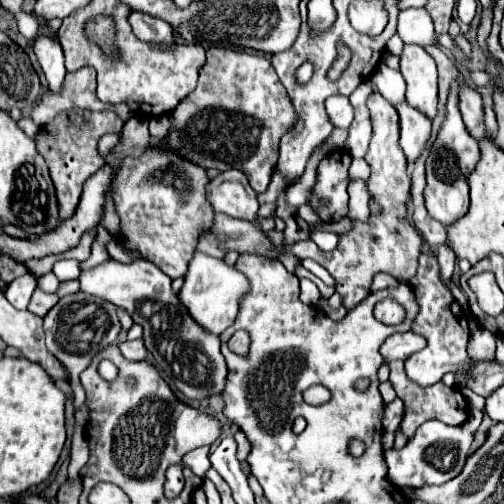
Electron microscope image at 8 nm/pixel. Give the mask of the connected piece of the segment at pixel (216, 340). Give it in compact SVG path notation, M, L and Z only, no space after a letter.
M108 259L90 271L82 271L80 287L84 293L98 295L116 307L124 307L132 315L134 323L144 327L144 343L152 353L154 363L166 375L166 381L188 399L204 401L224 391L228 369L220 353L220 337L208 333L204 327L198 327L198 323L180 303L178 293L172 291L172 279L154 263L144 259L118 263Z

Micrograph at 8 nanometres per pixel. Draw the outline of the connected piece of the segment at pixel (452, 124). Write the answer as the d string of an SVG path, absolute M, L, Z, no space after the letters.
M458 89L450 93L446 109L448 109L448 115L428 155L428 163L426 163L428 185L424 191L428 213L442 225L450 225L456 219L466 215L468 211L468 175L474 171L478 163L478 155L480 155L478 141L466 131L462 123L462 115L458 111Z

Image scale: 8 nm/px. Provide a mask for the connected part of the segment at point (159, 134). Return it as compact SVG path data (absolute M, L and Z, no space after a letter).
M162 115L162 117L156 117L156 119L150 119L150 135L154 139L166 139L168 133L172 129L172 121L168 115Z

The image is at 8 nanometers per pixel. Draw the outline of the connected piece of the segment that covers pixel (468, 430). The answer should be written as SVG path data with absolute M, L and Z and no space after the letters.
M472 409L470 419L462 427L450 427L438 421L426 421L422 427L418 427L416 435L408 439L408 443L402 449L386 449L384 459L388 467L388 477L394 481L394 485L408 485L408 487L424 487L424 485L442 485L450 479L454 479L466 459L468 449L474 439L474 433L480 425L480 411Z

